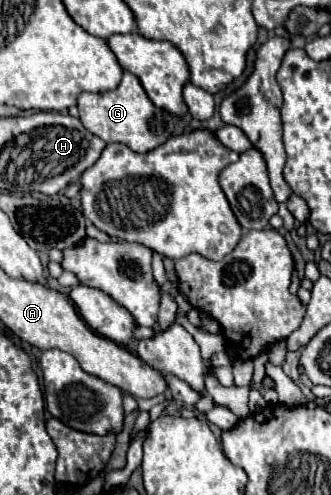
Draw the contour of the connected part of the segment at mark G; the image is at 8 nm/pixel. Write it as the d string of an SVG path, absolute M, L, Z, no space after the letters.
M124 72L124 78L116 90L102 94L82 92L78 98L78 112L86 130L104 142L126 144L134 152L150 152L170 136L168 130L172 124L172 114L156 108L146 96L140 80L130 72Z

